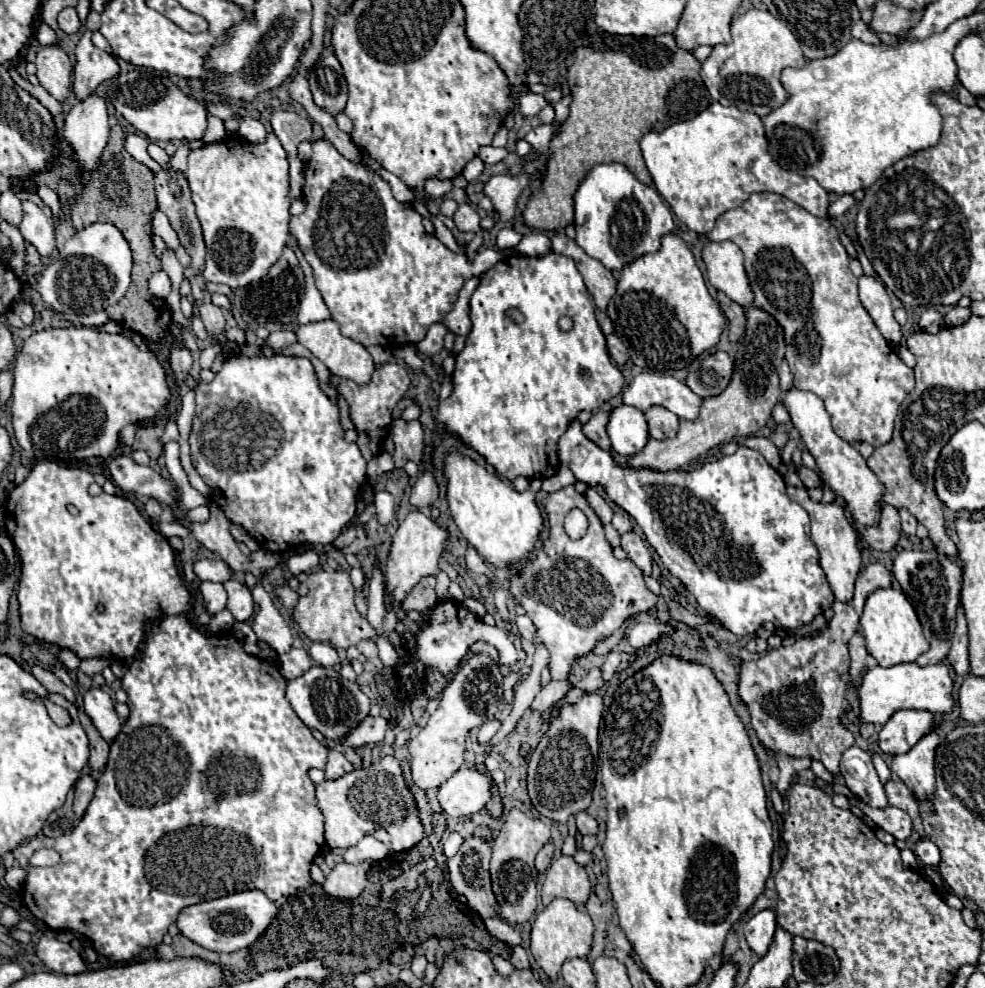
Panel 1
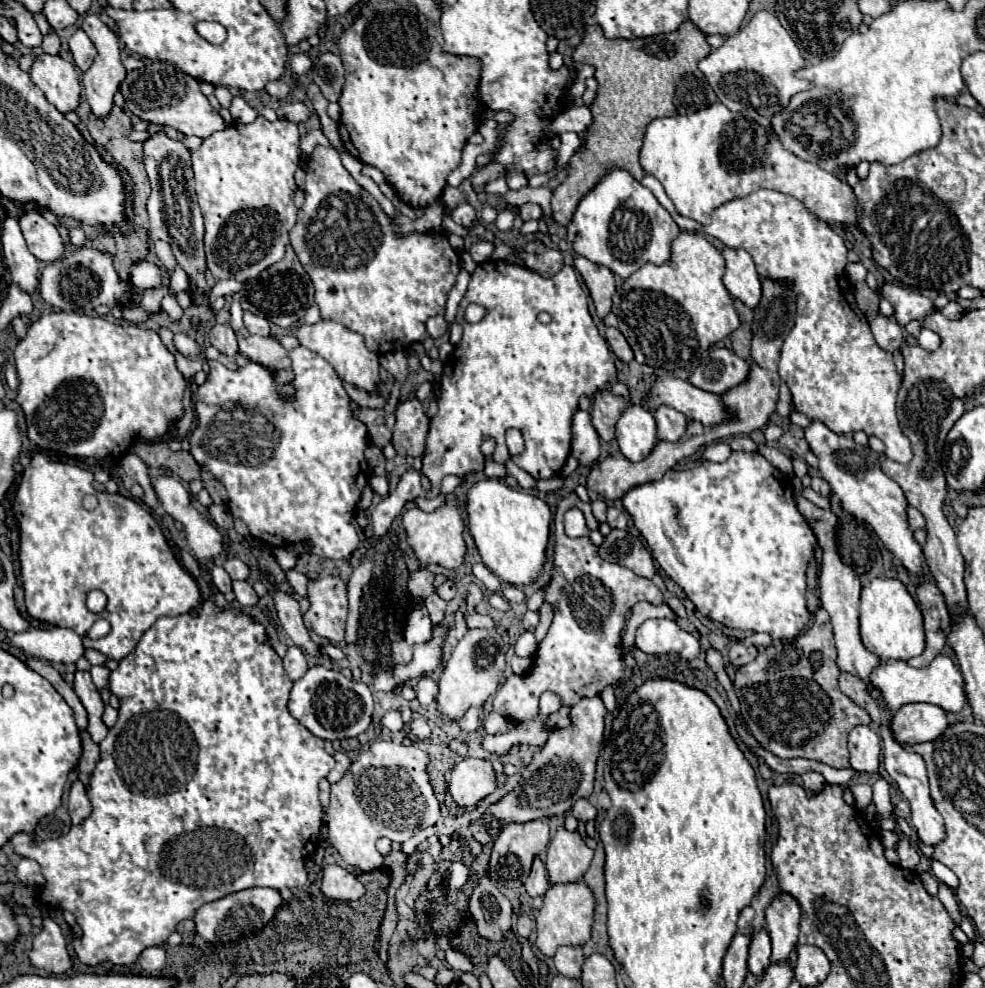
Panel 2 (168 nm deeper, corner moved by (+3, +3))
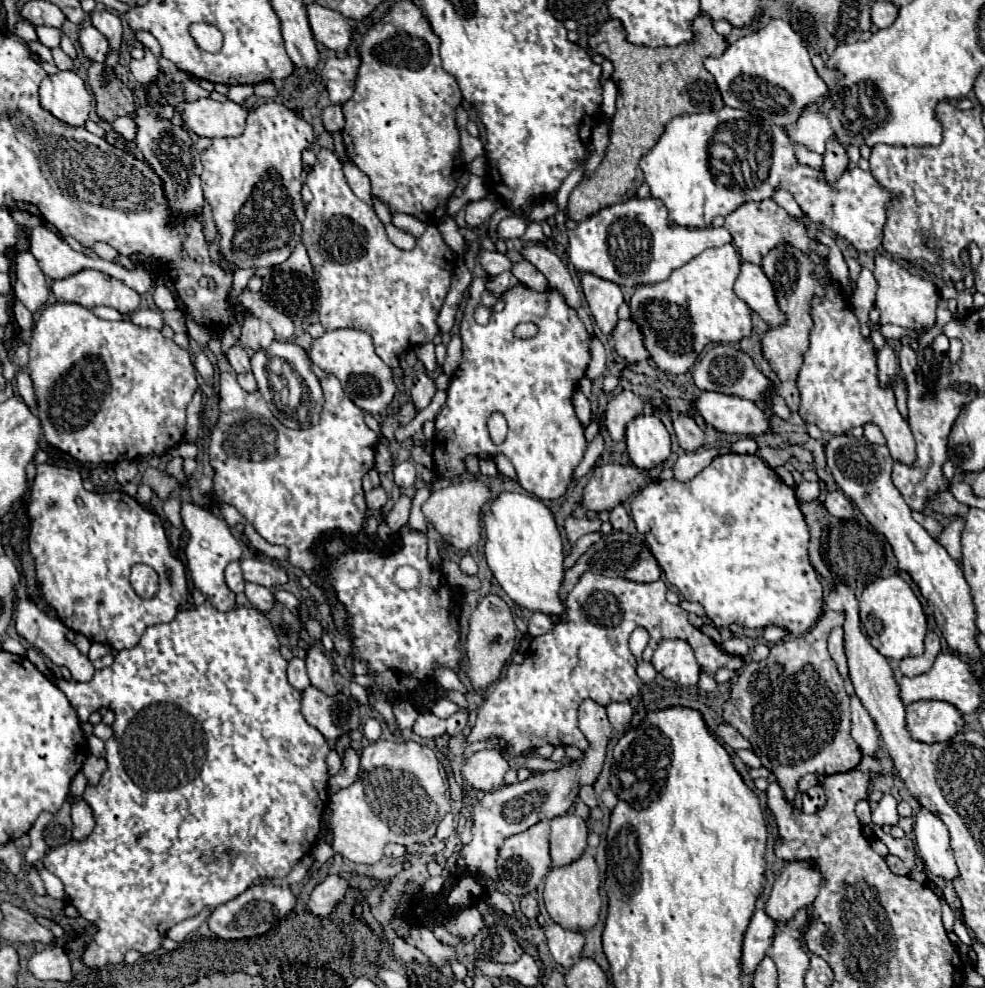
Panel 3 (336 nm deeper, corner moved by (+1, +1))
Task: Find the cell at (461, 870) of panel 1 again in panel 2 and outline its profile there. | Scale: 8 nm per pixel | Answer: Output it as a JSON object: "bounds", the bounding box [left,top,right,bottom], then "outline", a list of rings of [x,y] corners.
{"bounds":[469,875,513,941],"outline":[[[483,875],[473,887],[469,897],[469,913],[477,921],[479,935],[491,941],[501,941],[513,919],[509,899],[491,883],[487,875]]]}

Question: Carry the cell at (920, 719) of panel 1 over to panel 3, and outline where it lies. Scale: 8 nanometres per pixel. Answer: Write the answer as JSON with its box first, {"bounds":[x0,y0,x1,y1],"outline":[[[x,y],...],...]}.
{"bounds":[907,701,965,741],"outline":[[[915,701],[907,705],[907,727],[917,741],[947,741],[963,731],[965,721],[959,709],[947,701]]]}

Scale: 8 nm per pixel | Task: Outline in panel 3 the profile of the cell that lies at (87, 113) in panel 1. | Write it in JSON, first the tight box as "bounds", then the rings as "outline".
{"bounds":[91,9,123,69],"outline":[[[97,9],[91,15],[93,27],[97,27],[109,41],[111,41],[111,53],[105,59],[107,69],[115,69],[115,63],[119,59],[119,47],[121,47],[121,33],[123,33],[123,21],[121,17],[111,9]]]}

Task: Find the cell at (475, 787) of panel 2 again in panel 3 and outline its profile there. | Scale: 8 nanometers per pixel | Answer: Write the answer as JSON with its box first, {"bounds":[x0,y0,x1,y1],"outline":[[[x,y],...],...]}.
{"bounds":[463,749,509,791],"outline":[[[483,749],[469,757],[463,765],[463,779],[479,791],[495,791],[503,785],[503,777],[509,771],[509,763],[501,751]]]}

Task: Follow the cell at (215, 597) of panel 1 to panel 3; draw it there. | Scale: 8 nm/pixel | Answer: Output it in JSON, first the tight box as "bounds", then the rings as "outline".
{"bounds":[225,561,245,593],"outline":[[[231,561],[225,569],[225,579],[227,579],[227,587],[233,593],[241,593],[245,589],[245,579],[243,579],[243,571],[241,571],[241,561]]]}

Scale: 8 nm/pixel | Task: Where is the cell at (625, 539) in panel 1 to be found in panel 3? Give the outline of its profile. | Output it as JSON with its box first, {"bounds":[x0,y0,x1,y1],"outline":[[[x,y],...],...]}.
{"bounds":[561,531,661,599],"outline":[[[613,531],[609,535],[603,535],[595,545],[591,545],[579,557],[579,561],[569,571],[565,571],[565,581],[563,581],[563,587],[561,587],[561,599],[567,597],[567,593],[575,587],[577,579],[585,571],[601,573],[605,577],[623,577],[623,579],[635,581],[635,583],[653,583],[653,581],[657,581],[661,577],[661,567],[655,561],[655,557],[651,555],[651,551],[647,549],[647,545],[643,543],[643,539],[633,537],[629,533],[623,533],[623,531]]]}

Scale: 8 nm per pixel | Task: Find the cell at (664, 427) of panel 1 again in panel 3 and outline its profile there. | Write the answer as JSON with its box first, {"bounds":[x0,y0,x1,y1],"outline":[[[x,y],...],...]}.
{"bounds":[673,415,705,451],"outline":[[[677,415],[673,419],[673,429],[675,429],[675,435],[677,435],[677,443],[685,451],[697,451],[697,449],[703,447],[705,433],[699,429],[699,425],[695,423],[693,417],[689,417],[689,415]]]}

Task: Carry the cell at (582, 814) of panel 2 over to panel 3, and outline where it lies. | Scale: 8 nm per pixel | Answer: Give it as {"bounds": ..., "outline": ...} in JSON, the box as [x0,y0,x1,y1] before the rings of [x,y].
{"bounds":[579,785,597,809],"outline":[[[583,785],[581,791],[579,791],[579,797],[581,797],[581,801],[585,801],[591,809],[597,807],[597,793],[595,793],[593,785]]]}

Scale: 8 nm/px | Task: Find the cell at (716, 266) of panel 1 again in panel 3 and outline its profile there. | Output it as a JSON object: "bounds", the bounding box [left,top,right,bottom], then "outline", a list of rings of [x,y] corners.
{"bounds":[735,265,785,327],"outline":[[[741,265],[741,273],[735,283],[735,293],[771,327],[785,323],[785,313],[775,301],[775,289],[759,265]]]}

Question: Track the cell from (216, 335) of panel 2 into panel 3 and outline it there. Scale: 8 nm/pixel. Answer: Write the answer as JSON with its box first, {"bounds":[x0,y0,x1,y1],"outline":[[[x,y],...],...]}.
{"bounds":[227,345,251,373],"outline":[[[233,345],[227,353],[227,359],[231,363],[231,367],[235,369],[235,373],[249,373],[251,371],[251,363],[249,363],[249,353],[241,347],[241,345]]]}

